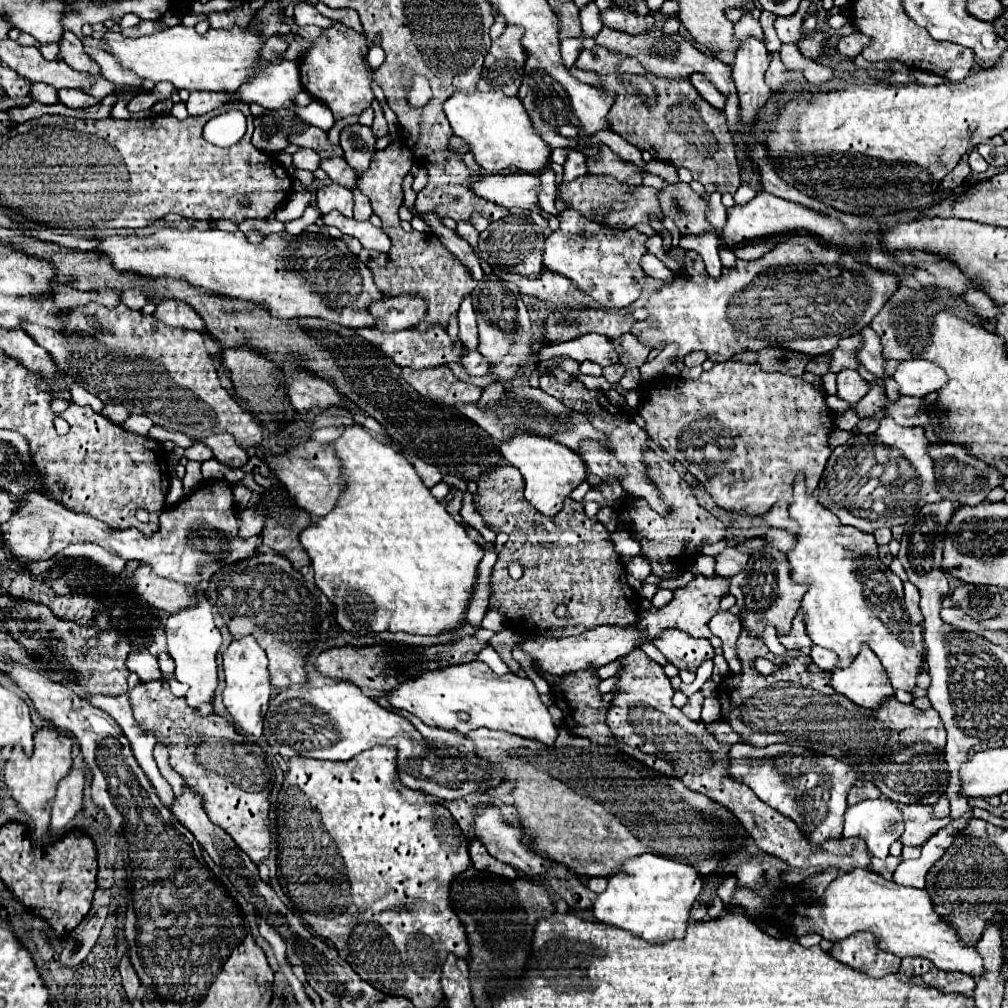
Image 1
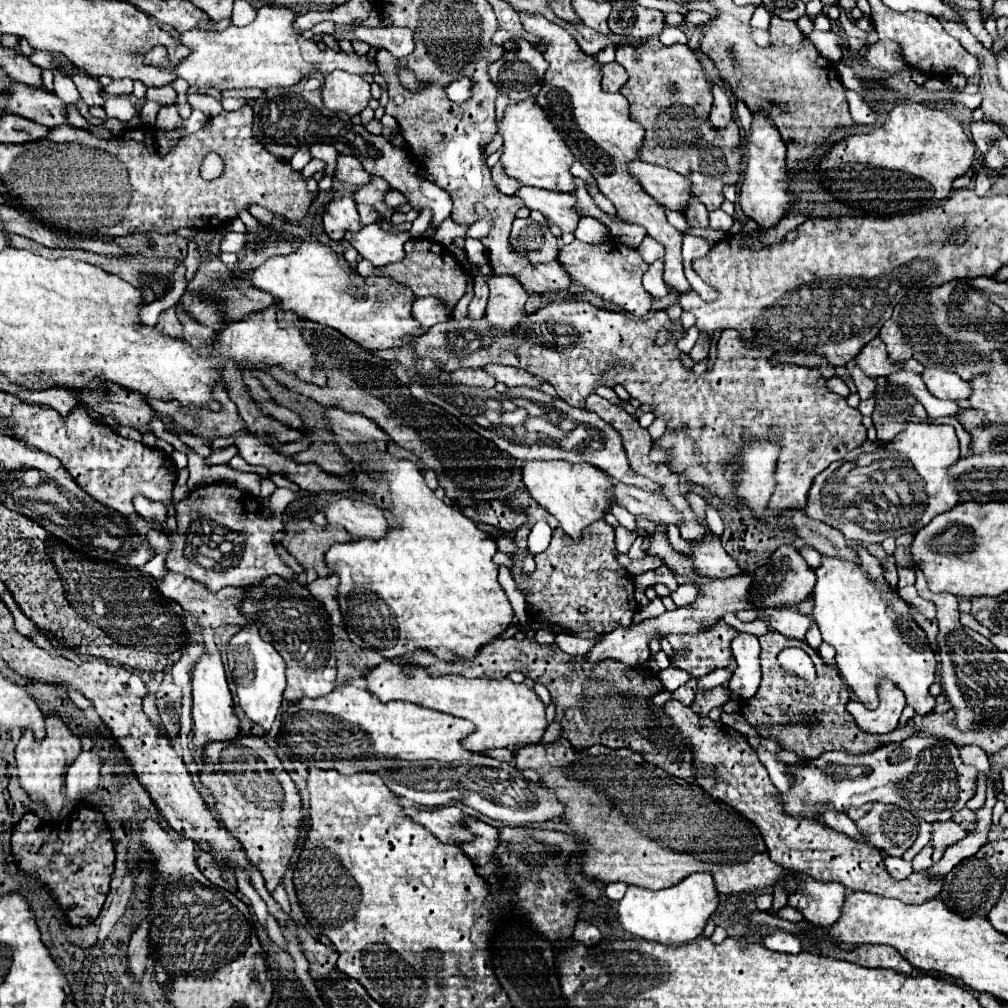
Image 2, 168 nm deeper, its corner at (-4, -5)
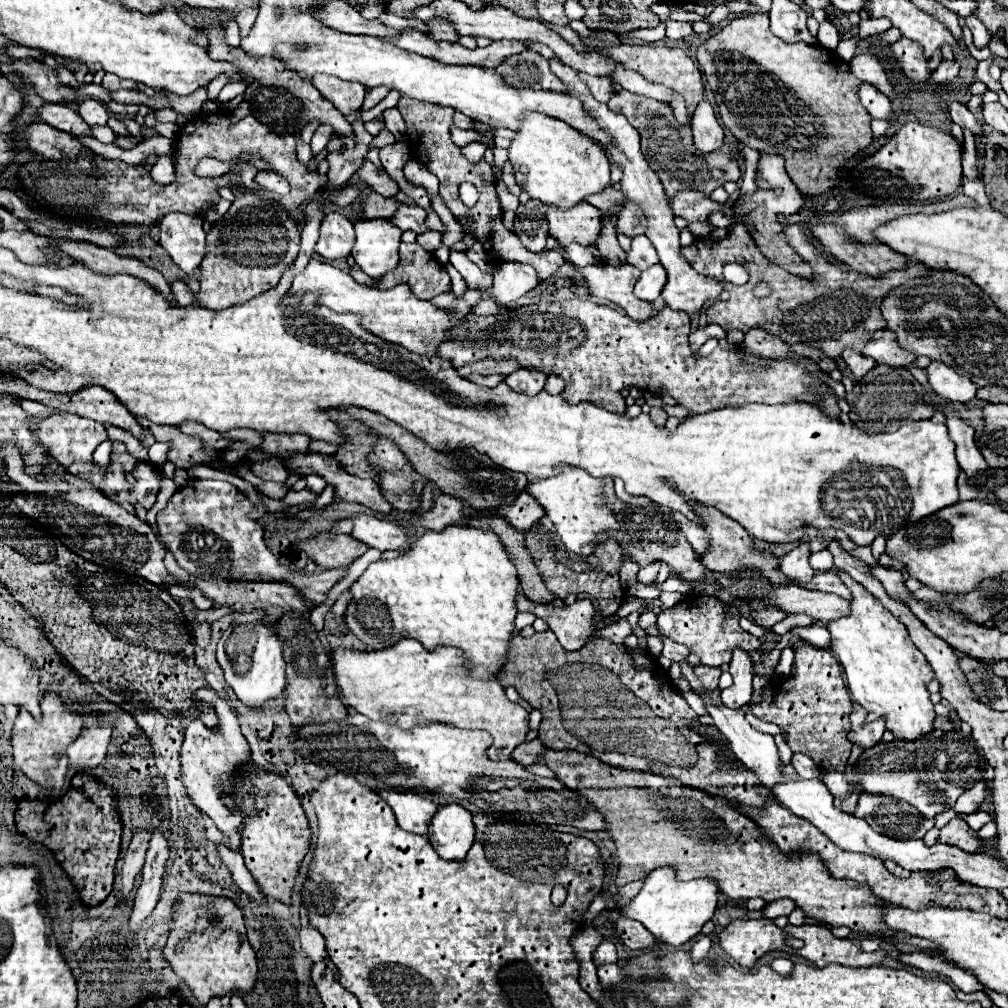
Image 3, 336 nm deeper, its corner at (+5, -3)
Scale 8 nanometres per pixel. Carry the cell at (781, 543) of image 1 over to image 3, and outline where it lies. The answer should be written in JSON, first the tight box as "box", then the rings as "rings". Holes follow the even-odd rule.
{"box":[811,550,833,572],"rings":[[[827,550],[815,552],[815,554],[811,554],[811,566],[813,566],[817,572],[827,572],[827,570],[833,568],[833,556],[831,556]]]}

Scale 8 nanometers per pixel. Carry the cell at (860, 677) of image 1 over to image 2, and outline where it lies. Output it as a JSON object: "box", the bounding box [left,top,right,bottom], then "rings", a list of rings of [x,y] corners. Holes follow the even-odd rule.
{"box":[848,678,906,734],"rings":[[[882,678],[882,682],[878,684],[878,698],[880,698],[880,706],[876,710],[868,710],[862,702],[848,702],[848,712],[854,716],[856,724],[870,734],[886,734],[892,732],[898,726],[902,708],[906,706],[906,698],[904,694],[888,680]]]}

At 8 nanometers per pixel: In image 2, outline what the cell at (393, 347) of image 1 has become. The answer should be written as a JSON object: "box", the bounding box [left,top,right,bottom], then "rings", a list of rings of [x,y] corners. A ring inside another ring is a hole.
{"box":[406,302,866,516],"rings":[[[552,302],[538,312],[526,316],[522,326],[518,326],[512,334],[498,334],[490,330],[486,318],[480,318],[478,322],[464,318],[460,322],[448,320],[432,326],[428,332],[424,332],[420,338],[410,338],[406,348],[414,352],[416,358],[430,358],[434,364],[440,366],[444,372],[454,372],[458,368],[480,368],[484,364],[506,364],[524,368],[534,376],[540,376],[548,380],[554,388],[558,398],[568,402],[574,408],[584,408],[584,400],[588,394],[594,392],[596,386],[614,386],[622,384],[626,392],[652,406],[652,414],[668,416],[666,432],[654,440],[652,448],[664,450],[670,454],[670,470],[676,474],[688,478],[690,482],[702,486],[706,492],[720,498],[730,510],[748,510],[740,498],[736,498],[736,476],[740,470],[740,464],[734,462],[744,452],[744,436],[750,436],[754,440],[770,440],[780,446],[780,460],[774,472],[776,478],[776,490],[768,502],[768,512],[774,516],[780,516],[786,510],[804,510],[808,490],[814,482],[814,478],[830,466],[834,460],[842,460],[850,450],[862,446],[866,442],[866,428],[862,426],[862,414],[856,408],[850,408],[842,396],[832,394],[824,386],[824,378],[818,370],[810,370],[804,366],[794,364],[780,364],[772,366],[768,358],[774,354],[768,350],[768,346],[746,346],[746,342],[740,340],[736,330],[724,330],[718,344],[718,360],[714,368],[702,376],[696,376],[692,370],[686,370],[680,364],[680,352],[676,348],[676,340],[682,336],[684,328],[680,322],[672,324],[668,316],[660,310],[654,312],[652,318],[646,320],[634,320],[630,316],[624,316],[622,312],[610,312],[592,306],[590,302]],[[660,328],[672,330],[672,338],[664,346],[654,346],[656,332]]]}

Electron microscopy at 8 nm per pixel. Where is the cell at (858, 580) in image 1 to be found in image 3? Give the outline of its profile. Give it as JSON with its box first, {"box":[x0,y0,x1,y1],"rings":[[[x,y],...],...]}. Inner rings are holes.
{"box":[827,572,935,740],"rings":[[[839,572],[845,586],[853,592],[851,616],[833,620],[827,630],[835,640],[833,654],[843,666],[847,676],[847,688],[853,700],[867,710],[867,720],[885,718],[885,728],[899,740],[919,740],[933,732],[935,710],[929,700],[927,684],[933,680],[929,662],[911,642],[907,628],[891,616],[861,584],[853,582],[845,572]]]}

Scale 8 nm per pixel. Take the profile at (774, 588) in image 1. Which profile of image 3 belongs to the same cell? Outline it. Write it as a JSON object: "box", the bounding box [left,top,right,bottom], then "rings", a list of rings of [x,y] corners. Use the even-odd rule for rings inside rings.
{"box":[779,542,815,582],"rings":[[[801,542],[795,550],[791,550],[789,554],[785,554],[785,556],[779,558],[781,560],[781,572],[785,576],[789,576],[791,580],[811,582],[815,570],[809,564],[809,556],[811,556],[809,544],[807,542]]]}

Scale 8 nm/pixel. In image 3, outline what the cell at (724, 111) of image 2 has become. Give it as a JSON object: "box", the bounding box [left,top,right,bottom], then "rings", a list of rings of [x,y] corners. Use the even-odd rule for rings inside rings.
{"box":[691,100,725,154],"rings":[[[703,100],[693,112],[691,128],[693,128],[693,142],[701,152],[705,154],[715,152],[723,144],[723,138],[725,138],[723,126],[715,118],[715,110],[707,100]]]}

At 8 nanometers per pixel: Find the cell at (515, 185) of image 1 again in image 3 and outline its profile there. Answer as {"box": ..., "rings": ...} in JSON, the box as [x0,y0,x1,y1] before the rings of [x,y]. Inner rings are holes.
{"box":[547,202,603,246],"rings":[[[587,202],[571,210],[559,210],[549,206],[547,220],[549,234],[559,244],[577,242],[581,246],[595,246],[603,228],[603,212]]]}

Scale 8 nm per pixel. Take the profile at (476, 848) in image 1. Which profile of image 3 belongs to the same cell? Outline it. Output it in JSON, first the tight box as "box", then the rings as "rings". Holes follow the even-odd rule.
{"box":[429,804,475,860],"rings":[[[459,804],[437,806],[433,814],[429,840],[435,852],[445,860],[463,860],[475,836],[471,812]]]}

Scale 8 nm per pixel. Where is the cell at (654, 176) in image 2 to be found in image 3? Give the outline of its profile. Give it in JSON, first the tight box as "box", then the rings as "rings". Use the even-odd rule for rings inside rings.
{"box":[669,190,727,222],"rings":[[[685,190],[685,192],[675,194],[669,206],[675,216],[685,218],[687,222],[707,222],[715,210],[727,208],[725,204],[713,202],[709,196],[705,196],[703,192],[695,192],[695,190]]]}

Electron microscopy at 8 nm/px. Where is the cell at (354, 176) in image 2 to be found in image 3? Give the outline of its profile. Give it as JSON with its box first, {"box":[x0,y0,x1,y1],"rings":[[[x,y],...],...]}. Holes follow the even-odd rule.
{"box":[359,162,399,198],"rings":[[[365,162],[359,170],[359,178],[377,194],[385,196],[385,198],[393,198],[397,192],[399,192],[399,186],[395,180],[391,180],[391,176],[381,170],[379,166],[375,166],[373,162]]]}

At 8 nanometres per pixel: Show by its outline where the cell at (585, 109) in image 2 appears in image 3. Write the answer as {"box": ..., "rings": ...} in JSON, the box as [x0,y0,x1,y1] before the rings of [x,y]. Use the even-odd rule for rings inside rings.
{"box":[551,60,723,330],"rings":[[[551,60],[551,70],[553,74],[565,82],[567,86],[567,94],[579,98],[583,102],[583,108],[597,120],[597,124],[613,136],[613,148],[609,150],[609,158],[611,162],[619,164],[623,168],[623,178],[621,178],[621,192],[627,194],[627,200],[635,200],[641,204],[641,210],[645,212],[645,216],[649,218],[649,228],[647,228],[647,238],[651,240],[651,244],[655,246],[659,258],[661,258],[661,264],[663,268],[667,270],[667,284],[661,292],[661,298],[663,302],[673,308],[673,310],[683,310],[691,316],[691,328],[695,330],[699,326],[699,314],[701,314],[701,308],[705,304],[707,298],[719,298],[719,294],[723,292],[721,288],[721,282],[713,280],[713,278],[705,278],[701,274],[697,274],[691,264],[685,260],[685,256],[681,254],[681,246],[679,246],[679,230],[673,222],[673,212],[669,208],[669,202],[667,202],[667,196],[663,192],[663,186],[661,186],[661,180],[655,176],[655,172],[649,168],[645,156],[641,154],[639,150],[639,132],[627,122],[627,118],[623,114],[615,114],[607,108],[607,104],[603,102],[597,102],[593,96],[591,96],[591,90],[579,80],[577,72],[565,64],[561,64],[559,60]]]}

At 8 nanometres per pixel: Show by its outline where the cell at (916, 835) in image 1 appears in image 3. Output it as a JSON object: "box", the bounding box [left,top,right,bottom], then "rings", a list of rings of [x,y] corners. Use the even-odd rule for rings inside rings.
{"box":[939,816,983,852],"rings":[[[959,816],[941,828],[939,842],[949,844],[949,846],[957,846],[965,852],[981,852],[981,848],[983,848],[983,840],[979,838],[979,834],[975,830],[971,830],[967,826],[967,822]]]}

